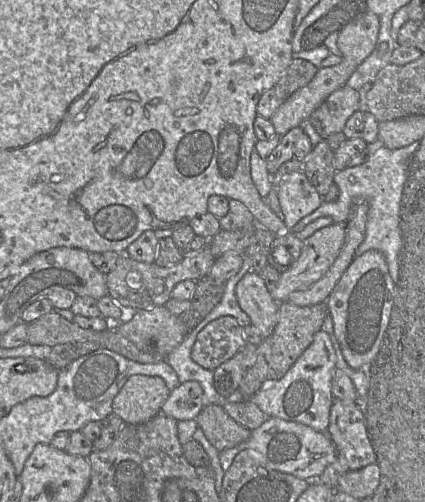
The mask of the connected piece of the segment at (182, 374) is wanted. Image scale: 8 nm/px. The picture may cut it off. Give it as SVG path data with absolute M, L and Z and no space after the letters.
M204 320L189 331L182 343L171 351L166 362L173 368L180 383L197 381L203 390L203 405L221 404L221 397L214 388L212 370L205 369L195 363L191 358L191 350L197 334L204 328Z

